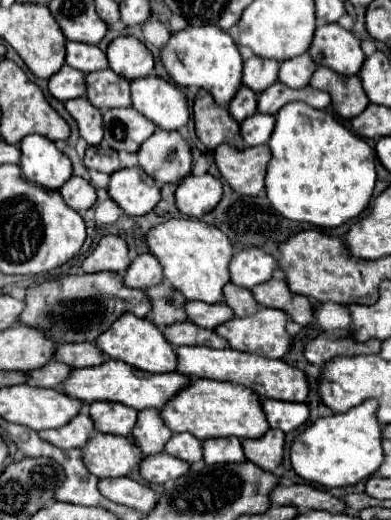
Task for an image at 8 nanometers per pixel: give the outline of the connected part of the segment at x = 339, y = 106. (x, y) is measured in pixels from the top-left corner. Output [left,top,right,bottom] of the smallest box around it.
[309,67,369,119]

